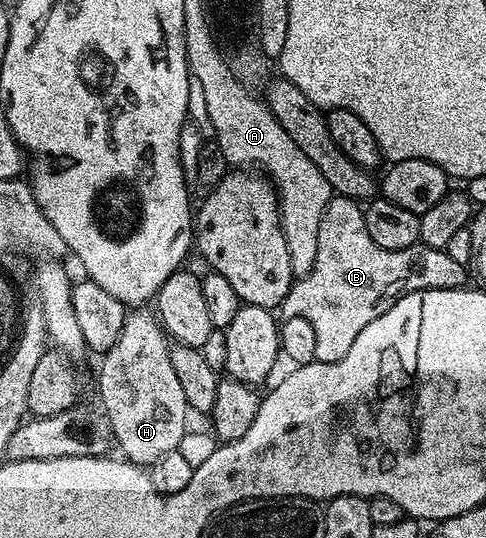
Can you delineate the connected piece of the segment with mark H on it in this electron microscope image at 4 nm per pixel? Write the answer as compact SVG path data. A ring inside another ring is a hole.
M137 307L126 312L119 339L100 358L101 370L97 373L100 408L111 419L115 445L125 452L124 460L142 467L153 465L163 455L175 451L190 424L191 410L172 366L170 348L171 338L156 312Z

